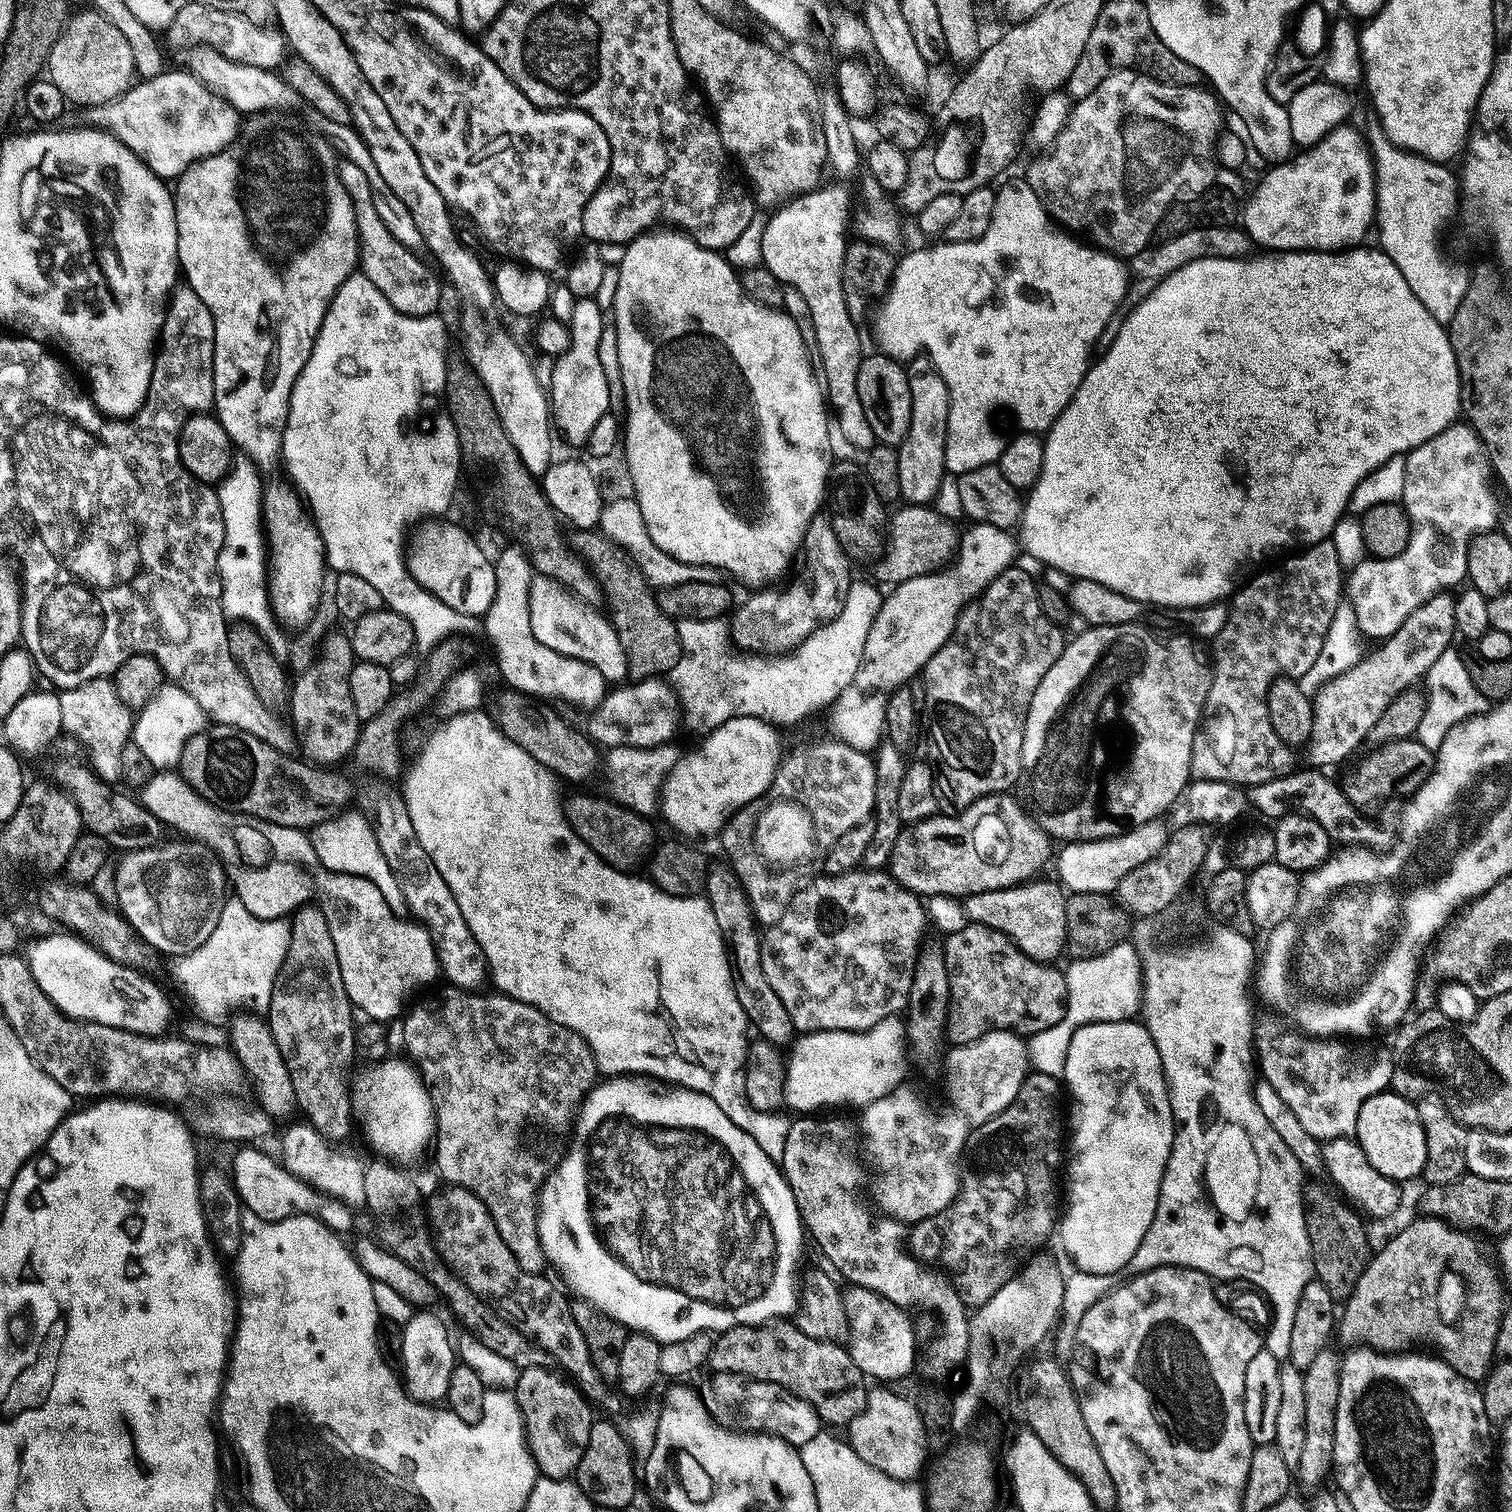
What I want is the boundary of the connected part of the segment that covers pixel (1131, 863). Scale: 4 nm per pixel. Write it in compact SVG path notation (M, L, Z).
M1151 820L1150 822L1143 823L1142 826L1136 828L1129 828L1127 832L1113 839L1098 839L1098 840L1082 840L1082 841L1069 841L1065 843L1059 854L1057 853L1056 870L1058 872L1057 879L1059 883L1069 893L1098 893L1105 894L1115 891L1116 886L1128 872L1132 872L1134 868L1154 859L1157 855L1163 852L1168 843L1170 835L1169 827L1165 827L1163 821Z

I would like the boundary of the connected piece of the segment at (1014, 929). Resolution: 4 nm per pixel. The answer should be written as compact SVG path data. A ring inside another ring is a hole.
M1035 879L1033 882L1017 884L1015 888L1003 888L993 892L983 892L977 896L963 897L962 905L967 919L974 924L998 930L1009 936L1021 950L1030 958L1041 962L1056 962L1065 951L1068 943L1068 928L1066 920L1066 892L1059 883L1051 884L1048 880Z

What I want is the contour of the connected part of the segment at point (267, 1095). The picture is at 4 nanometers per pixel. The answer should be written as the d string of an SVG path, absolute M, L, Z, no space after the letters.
M240 1010L227 1021L228 1040L235 1059L244 1067L254 1081L254 1092L260 1099L259 1107L273 1118L288 1116L297 1111L294 1086L291 1085L289 1071L275 1046L270 1026L263 1015Z

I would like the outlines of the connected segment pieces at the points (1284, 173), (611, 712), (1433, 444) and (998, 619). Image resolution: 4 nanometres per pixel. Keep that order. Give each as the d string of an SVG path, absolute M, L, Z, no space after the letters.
M1348 127L1331 128L1316 145L1301 151L1301 156L1293 155L1287 162L1269 167L1272 169L1257 182L1256 189L1247 193L1242 227L1253 245L1278 252L1338 252L1363 241L1360 239L1373 227L1376 214L1376 170L1369 145L1364 145L1358 129Z
M649 678L625 683L623 686L616 686L605 695L604 699L595 705L592 717L588 720L586 732L597 745L605 749L613 748L659 748L667 745L668 740L676 732L676 727L682 724L682 709L676 692L672 689L671 683L664 678Z
M1457 422L1413 448L1405 455L1405 480L1400 499L1405 514L1412 512L1416 524L1457 524L1460 542L1493 531L1502 514L1498 500L1486 481L1480 437L1470 424Z
M1013 566L1007 568L1002 574L998 574L998 578L994 578L994 582L990 582L984 588L984 591L980 593L979 596L968 601L967 604L963 605L960 609L960 615L956 617L956 628L952 634L951 640L947 640L942 647L932 657L930 658L930 662L926 662L926 666L924 667L924 671L922 673L922 681L924 680L924 704L922 700L922 708L928 711L928 732L932 735L932 744L936 747L936 756L940 759L940 768L938 764L938 776L941 781L944 780L948 783L948 790L952 794L952 800L957 805L955 806L957 809L963 810L968 808L969 805L973 804L978 798L982 798L983 796L995 796L997 794L1004 794L1009 791L1008 788L1017 783L1020 778L1020 755L1022 754L1022 734L1024 733L1024 723L1026 722L1026 714L1030 710L1030 698L1034 698L1034 690L1038 690L1038 682L1042 682L1042 678L1046 678L1046 670L1050 670L1050 666L1054 666L1054 662L1058 662L1058 658L1062 654L1062 650L1064 649L1064 645L1066 643L1066 636L1063 636L1061 625L1055 624L1054 622L1050 622L1050 618L1046 618L1046 614L1042 614L1042 606L1038 602L1038 594L1036 593L1036 589L1038 587L1037 581L1032 581L1030 577L1027 576L1026 573L1023 572L1019 566Z

